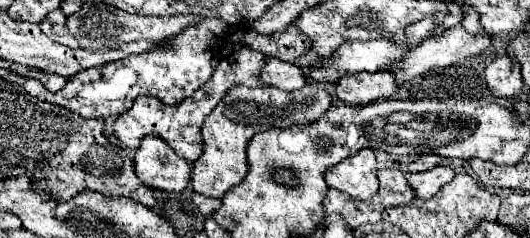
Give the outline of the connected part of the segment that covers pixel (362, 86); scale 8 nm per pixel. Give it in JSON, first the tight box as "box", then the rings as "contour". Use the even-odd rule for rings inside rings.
{"box":[335,72,399,106],"contour":[[[391,72],[349,76],[349,78],[341,78],[341,82],[335,86],[337,98],[351,106],[371,104],[371,102],[383,100],[383,98],[389,98],[397,90],[399,90],[399,86]]]}

